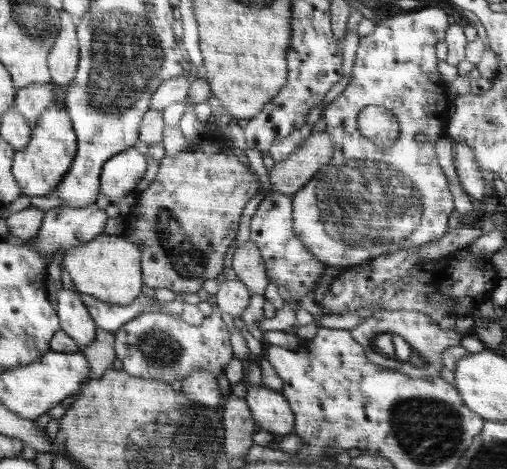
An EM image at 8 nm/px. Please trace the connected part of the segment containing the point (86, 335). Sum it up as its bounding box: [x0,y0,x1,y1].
[58,287,98,352]

